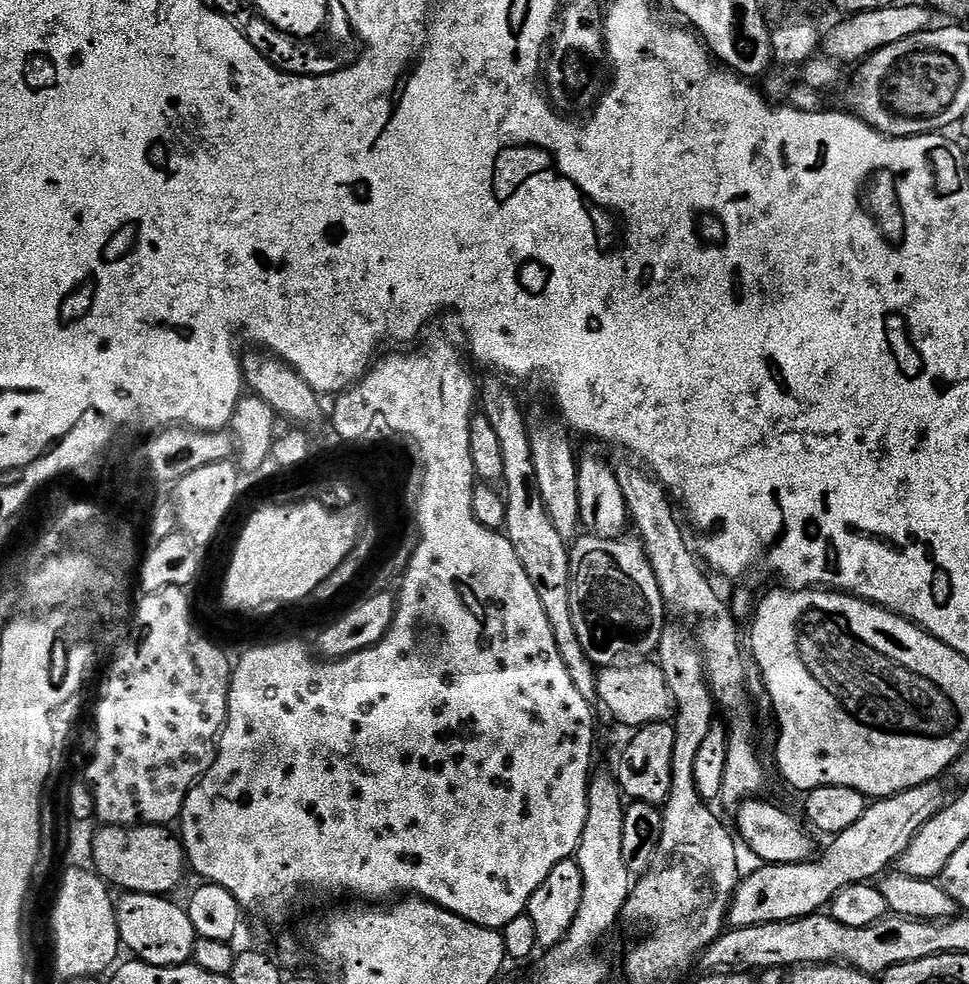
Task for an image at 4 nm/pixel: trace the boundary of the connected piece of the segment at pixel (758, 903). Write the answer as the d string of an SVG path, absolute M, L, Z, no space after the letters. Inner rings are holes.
M936 782L919 784L917 788L900 792L896 796L885 796L869 803L862 818L858 818L858 822L854 822L854 826L850 826L850 830L842 830L837 836L831 837L829 844L832 845L825 850L820 864L816 864L817 862L764 864L757 872L752 872L749 876L747 873L737 884L736 892L732 896L732 903L728 905L727 923L734 928L745 928L770 922L797 920L803 916L814 916L821 910L827 909L831 905L832 899L843 888L849 888L851 884L871 881L873 878L887 873L899 861L902 850L906 850L906 846L910 846L914 834L918 834L918 830L922 830L922 826L926 826L926 822L930 822L930 818L934 818L934 814L938 814L944 805L949 803L950 796L947 796L938 785L939 783Z

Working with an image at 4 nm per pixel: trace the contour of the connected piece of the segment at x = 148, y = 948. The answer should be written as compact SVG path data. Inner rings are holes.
M129 892L116 900L116 921L120 931L120 943L125 949L132 951L131 955L150 966L173 968L189 963L194 954L194 946L198 939L194 930L194 922L190 922L187 907L178 905L168 896L151 896L141 892Z

